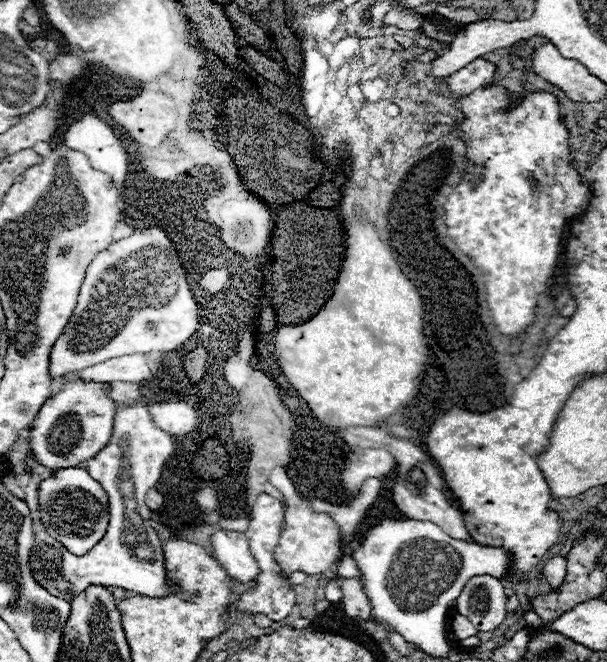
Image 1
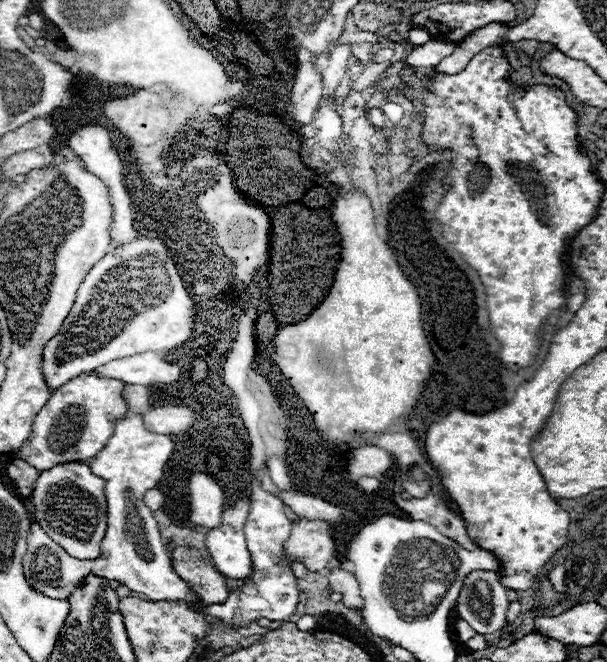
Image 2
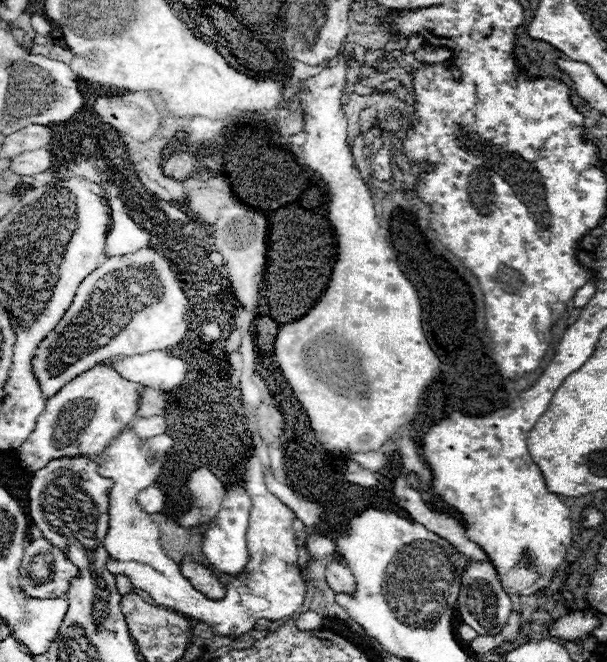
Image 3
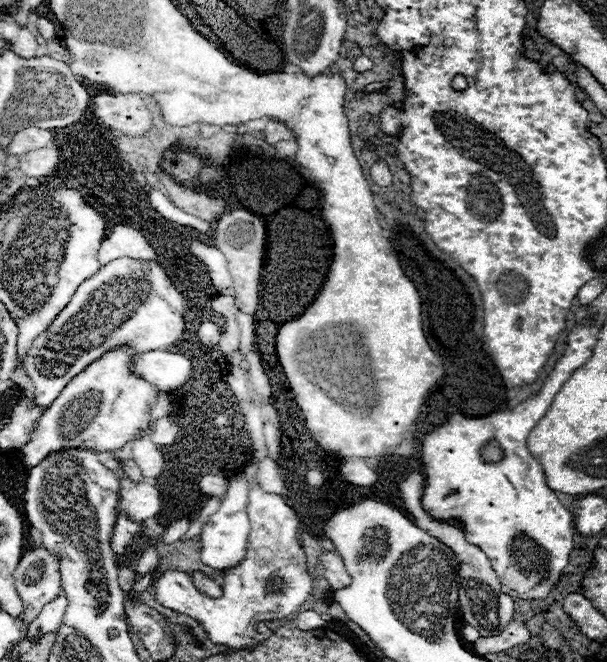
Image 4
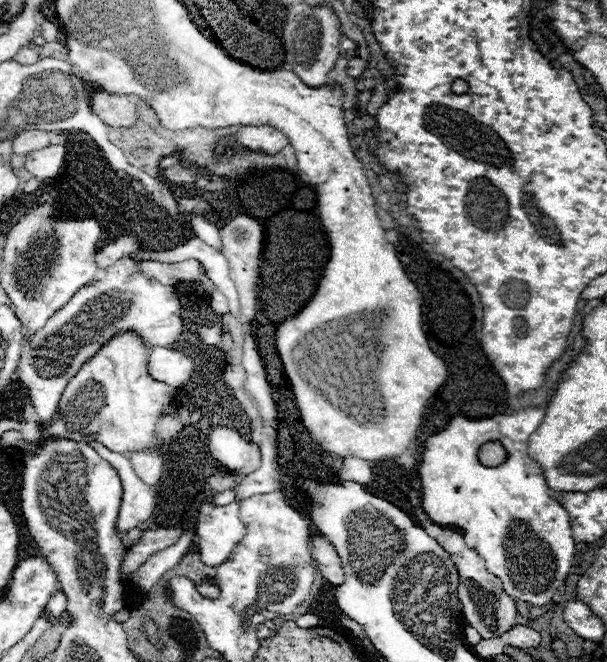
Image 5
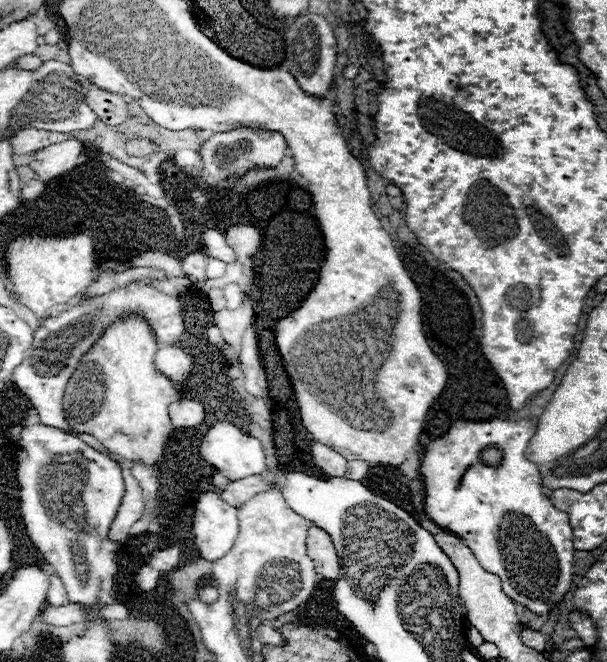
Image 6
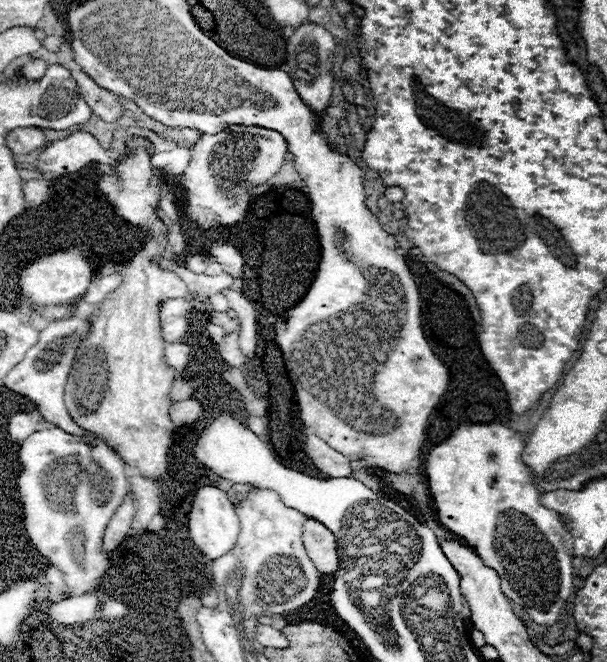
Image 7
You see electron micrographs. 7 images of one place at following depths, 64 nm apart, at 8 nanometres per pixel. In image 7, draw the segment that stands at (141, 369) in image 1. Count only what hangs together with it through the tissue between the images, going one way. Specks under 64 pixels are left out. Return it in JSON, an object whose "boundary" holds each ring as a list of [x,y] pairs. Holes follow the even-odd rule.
{"boundary":[[[180,342],[166,344],[166,348],[164,348],[164,356],[166,356],[168,364],[174,366],[176,376],[180,378],[182,372],[184,372],[184,368],[188,366],[188,360],[190,360],[190,346],[188,346],[188,344],[180,344]]]}

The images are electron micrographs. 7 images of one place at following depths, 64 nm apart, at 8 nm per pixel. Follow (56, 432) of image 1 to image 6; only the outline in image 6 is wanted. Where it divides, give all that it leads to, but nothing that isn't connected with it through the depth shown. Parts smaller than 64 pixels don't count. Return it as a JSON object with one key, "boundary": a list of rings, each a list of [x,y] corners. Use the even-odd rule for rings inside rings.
{"boundary":[[[144,316],[118,318],[82,356],[64,392],[66,418],[76,432],[92,434],[112,454],[130,462],[142,460],[148,466],[162,462],[166,440],[172,434],[168,406],[178,400],[174,384],[156,370],[156,352],[158,342]]]}

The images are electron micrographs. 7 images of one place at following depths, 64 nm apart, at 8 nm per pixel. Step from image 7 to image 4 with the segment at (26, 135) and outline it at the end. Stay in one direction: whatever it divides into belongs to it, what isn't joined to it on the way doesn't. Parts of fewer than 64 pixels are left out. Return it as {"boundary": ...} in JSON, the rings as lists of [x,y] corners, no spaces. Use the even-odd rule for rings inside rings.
{"boundary":[[[26,128],[14,134],[10,146],[8,146],[8,154],[12,156],[24,156],[26,152],[38,150],[48,146],[52,140],[52,134],[48,130],[40,130],[40,128]]]}

